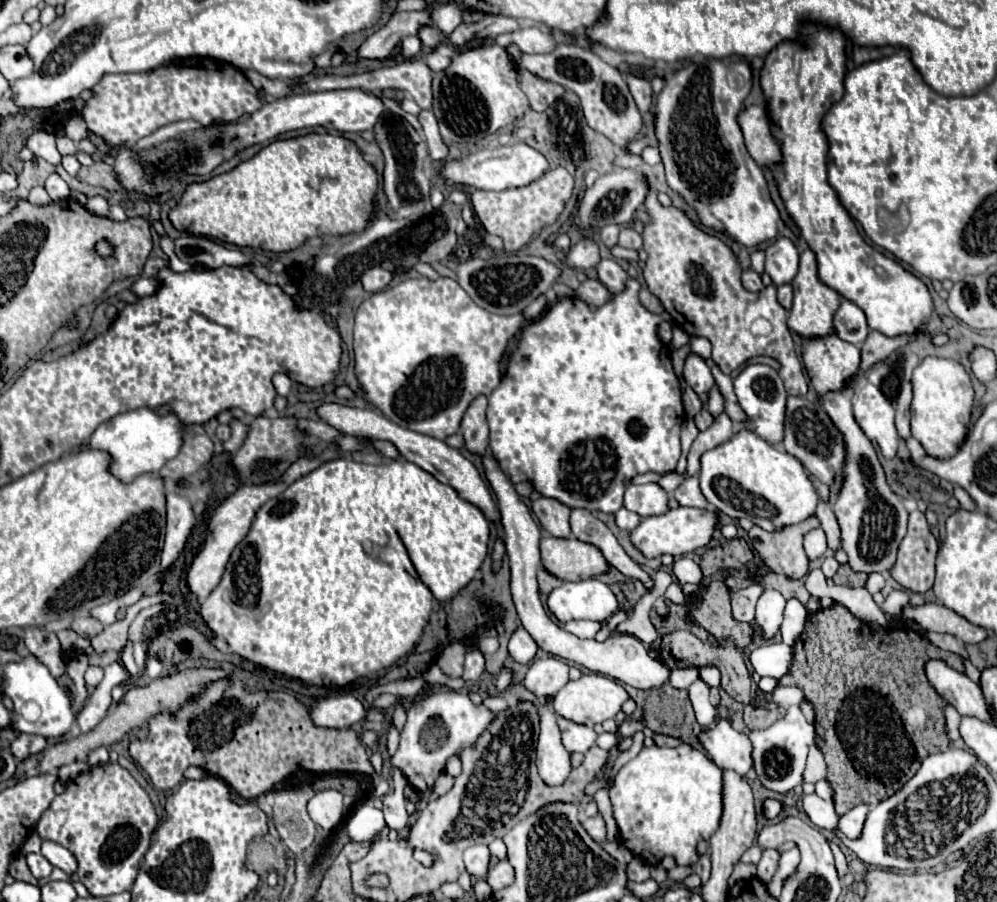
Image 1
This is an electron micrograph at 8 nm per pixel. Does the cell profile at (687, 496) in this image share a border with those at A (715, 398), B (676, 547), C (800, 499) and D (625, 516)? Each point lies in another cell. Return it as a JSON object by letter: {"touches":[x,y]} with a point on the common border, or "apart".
{"A":"apart","B":{"touches":[695,506]},"C":{"touches":[701,491]},"D":"apart"}

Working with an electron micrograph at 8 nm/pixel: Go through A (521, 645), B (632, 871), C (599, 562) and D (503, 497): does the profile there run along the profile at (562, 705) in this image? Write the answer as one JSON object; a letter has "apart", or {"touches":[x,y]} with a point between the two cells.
{"A":"apart","B":"apart","C":"apart","D":{"touches":[604,675]}}

